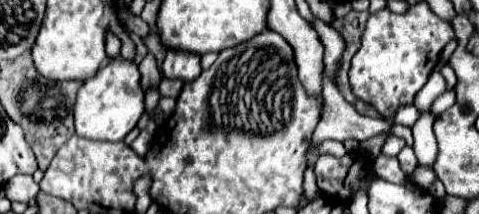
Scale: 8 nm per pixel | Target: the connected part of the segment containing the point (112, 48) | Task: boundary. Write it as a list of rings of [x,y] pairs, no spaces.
[[[108,32],[108,36],[106,36],[108,40],[106,40],[106,54],[108,54],[108,58],[118,58],[120,56],[120,40],[112,34],[112,32]]]

